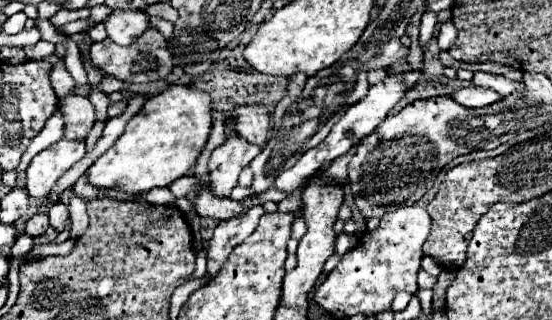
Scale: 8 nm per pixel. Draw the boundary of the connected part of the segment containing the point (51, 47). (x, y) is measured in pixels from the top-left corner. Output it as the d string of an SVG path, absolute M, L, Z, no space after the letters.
M39 40L33 46L25 46L25 54L29 60L43 60L43 58L51 56L53 52L55 52L55 44L45 42L45 40Z

